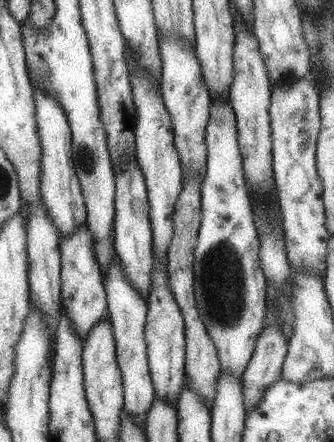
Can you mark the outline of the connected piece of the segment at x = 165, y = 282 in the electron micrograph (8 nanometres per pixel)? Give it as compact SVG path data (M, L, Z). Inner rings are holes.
M153 255L152 260L153 269L150 273L151 283L146 300L147 311L143 328L147 365L155 394L174 406L185 378L184 323L169 289L169 272L165 264L165 257L160 259Z

